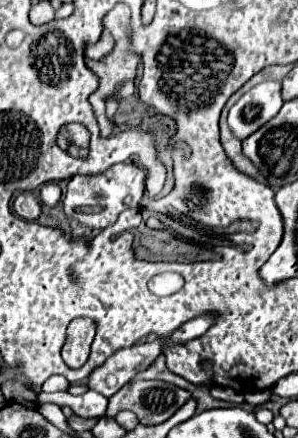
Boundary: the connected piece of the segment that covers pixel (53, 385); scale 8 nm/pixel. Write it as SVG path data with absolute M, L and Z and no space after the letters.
M52 375L52 377L42 385L42 389L44 389L46 393L50 393L50 391L66 391L66 389L68 389L68 381L66 381L62 375Z

